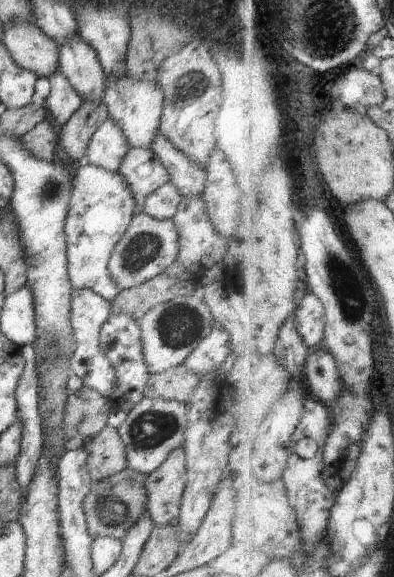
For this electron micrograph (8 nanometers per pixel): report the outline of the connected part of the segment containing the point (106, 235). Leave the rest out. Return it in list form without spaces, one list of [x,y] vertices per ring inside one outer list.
[[[81,163],[73,175],[72,195],[64,221],[68,275],[74,288],[90,289],[108,301],[116,299],[119,291],[108,273],[108,261],[137,210],[132,191],[120,173]]]

